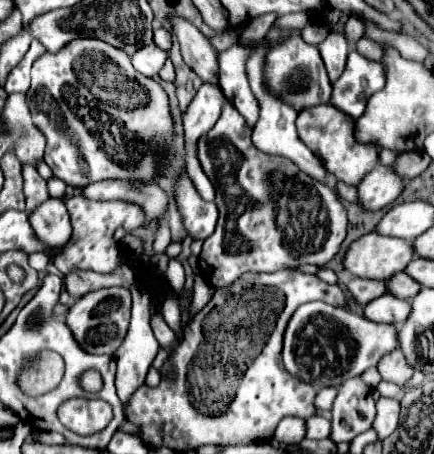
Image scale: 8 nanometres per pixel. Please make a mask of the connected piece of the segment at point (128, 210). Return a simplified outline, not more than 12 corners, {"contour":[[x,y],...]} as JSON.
{"contour":[[65,200],[73,234],[53,260],[73,268],[115,270],[125,260],[117,228],[139,228],[129,202]]}

